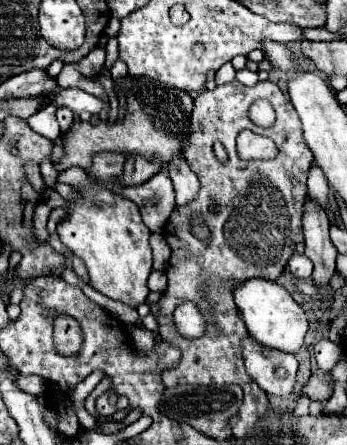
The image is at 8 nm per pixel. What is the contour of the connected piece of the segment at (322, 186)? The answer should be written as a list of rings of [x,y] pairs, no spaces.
[[[315,162],[311,166],[311,170],[309,170],[307,188],[309,188],[311,200],[315,200],[315,204],[319,204],[325,210],[327,200],[329,200],[329,186],[327,186],[327,180],[323,178],[323,172],[319,170],[319,166],[315,166]]]

